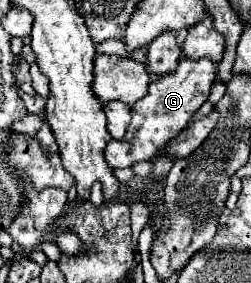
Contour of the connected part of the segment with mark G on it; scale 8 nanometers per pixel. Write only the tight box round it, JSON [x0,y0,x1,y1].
[104,59,216,169]

